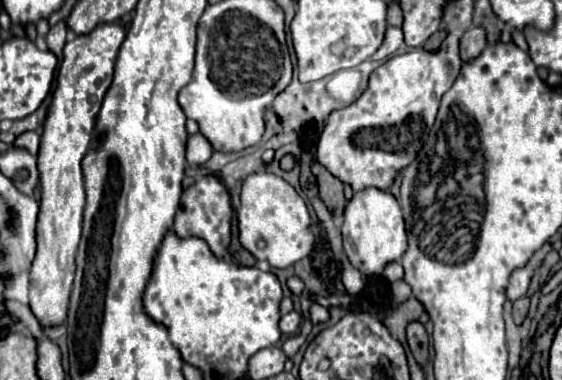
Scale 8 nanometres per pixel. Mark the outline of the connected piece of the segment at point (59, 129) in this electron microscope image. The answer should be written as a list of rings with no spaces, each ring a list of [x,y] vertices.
[[[103,23],[89,35],[67,41],[63,61],[57,73],[57,89],[43,123],[41,145],[37,153],[37,169],[41,183],[41,203],[37,217],[37,253],[29,271],[29,305],[41,327],[55,327],[67,319],[69,293],[75,275],[75,253],[81,239],[81,219],[85,205],[85,187],[81,159],[89,151],[95,117],[103,103],[103,95],[113,79],[113,65],[125,29],[117,23]]]

